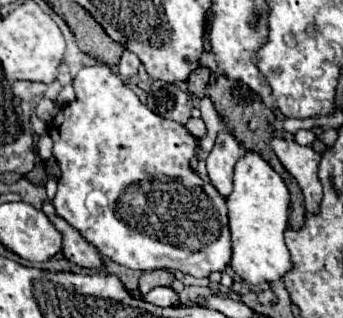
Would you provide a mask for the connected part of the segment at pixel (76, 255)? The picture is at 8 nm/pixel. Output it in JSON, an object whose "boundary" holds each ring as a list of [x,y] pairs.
{"boundary":[[[50,200],[42,202],[42,212],[48,216],[54,228],[62,234],[62,254],[66,256],[66,260],[82,268],[102,268],[104,258],[100,256],[96,246],[86,242],[86,238],[82,238],[82,234],[74,230],[74,226],[70,226],[64,218],[60,218]]]}

